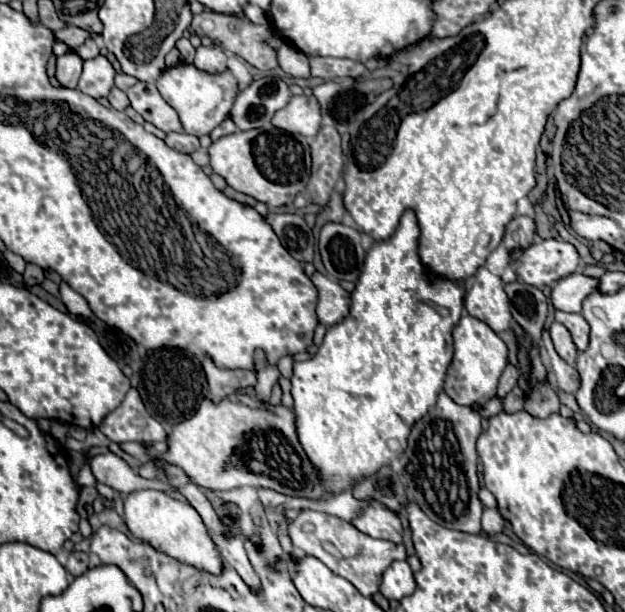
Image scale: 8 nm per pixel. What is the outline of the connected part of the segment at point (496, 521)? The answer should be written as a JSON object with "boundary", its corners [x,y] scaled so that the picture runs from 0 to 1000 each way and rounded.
{"boundary":[[[776,832],[773,835],[773,864],[782,874],[805,871],[805,861],[808,861],[808,848],[802,845],[802,838],[795,832]]]}

